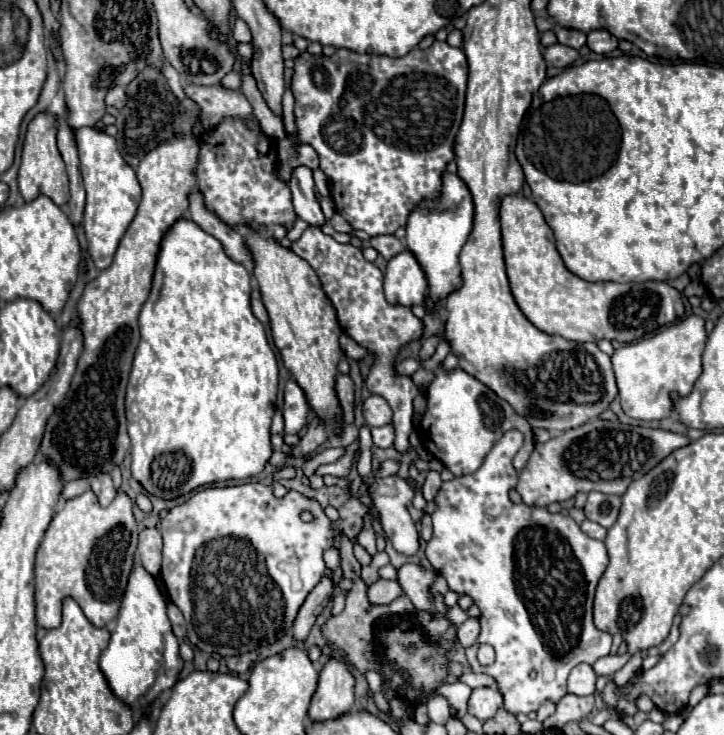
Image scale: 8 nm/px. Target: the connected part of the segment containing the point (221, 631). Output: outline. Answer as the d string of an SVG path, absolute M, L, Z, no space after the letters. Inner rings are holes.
M244 483L244 485L234 485L234 487L206 487L196 491L196 495L192 495L186 503L170 509L170 513L162 519L160 523L160 531L164 537L164 559L162 559L162 581L166 585L166 591L172 599L174 605L178 605L178 609L184 613L186 619L186 627L188 627L188 639L192 645L204 649L208 647L210 651L216 651L222 657L230 657L230 655L242 655L254 649L262 649L272 645L274 641L278 641L282 635L286 635L294 623L294 617L300 609L300 605L304 603L306 595L318 585L318 581L322 579L322 573L326 569L322 553L324 549L330 549L334 545L334 529L330 519L324 515L324 509L300 495L298 491L288 491L282 499L276 499L272 495L272 487L262 485L262 483ZM302 511L310 511L314 515L312 523L306 523L300 519Z

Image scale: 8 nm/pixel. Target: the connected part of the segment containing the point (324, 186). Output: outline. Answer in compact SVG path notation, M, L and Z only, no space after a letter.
M316 169L313 171L313 178L315 182L315 188L321 196L330 196L331 194L331 185L328 181L328 178L321 169Z

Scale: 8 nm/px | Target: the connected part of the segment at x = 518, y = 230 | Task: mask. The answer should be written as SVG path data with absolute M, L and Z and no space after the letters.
M508 195L502 199L500 207L500 221L502 221L502 245L504 245L504 261L506 273L512 287L512 295L522 309L522 313L536 325L540 331L550 335L560 335L572 341L600 341L610 339L618 343L636 341L662 325L674 323L678 317L684 315L682 295L674 287L664 281L646 281L646 283L588 283L566 269L562 263L560 253L556 251L554 233L544 221L540 207L526 199L524 195Z

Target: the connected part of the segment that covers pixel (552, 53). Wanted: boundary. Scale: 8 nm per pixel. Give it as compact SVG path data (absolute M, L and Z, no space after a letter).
M560 43L550 45L550 47L544 49L544 59L550 61L554 67L560 67L560 69L572 65L576 61L576 57L578 57L576 49L566 47L566 45L560 45Z

